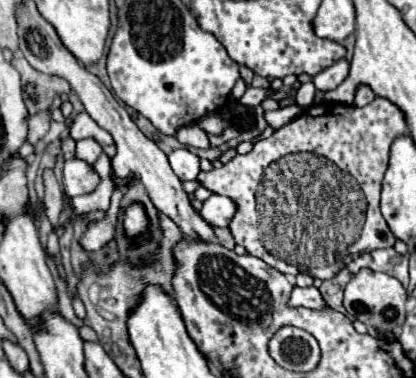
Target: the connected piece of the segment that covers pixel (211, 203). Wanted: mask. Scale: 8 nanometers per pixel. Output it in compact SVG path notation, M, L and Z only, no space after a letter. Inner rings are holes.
M211 195L207 201L203 201L201 207L201 217L209 221L213 227L227 227L231 219L235 217L235 201L225 197L225 195Z

